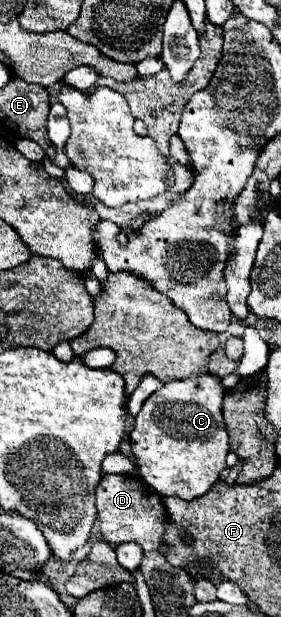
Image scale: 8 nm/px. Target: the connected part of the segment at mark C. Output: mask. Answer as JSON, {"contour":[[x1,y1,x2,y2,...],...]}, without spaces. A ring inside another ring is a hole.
{"contour":[[206,374,168,382,142,404,134,430,130,432,130,444,140,478,160,496,194,500,218,482,230,450,222,418,222,398,224,388,220,386,220,378]]}

